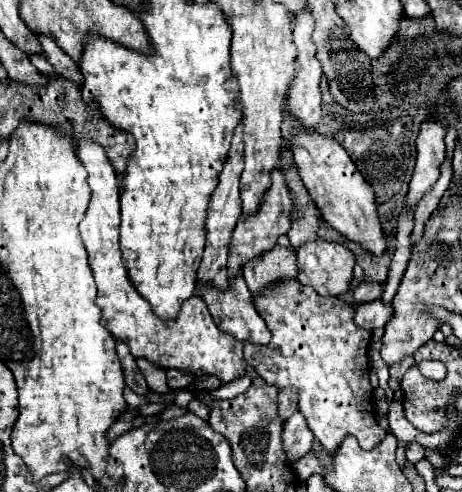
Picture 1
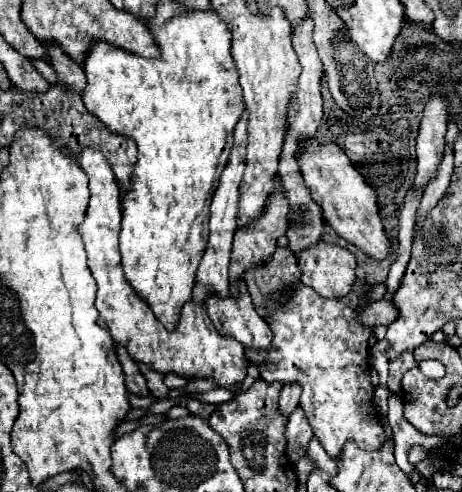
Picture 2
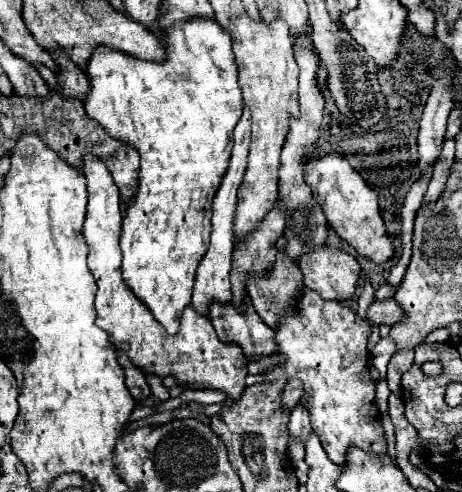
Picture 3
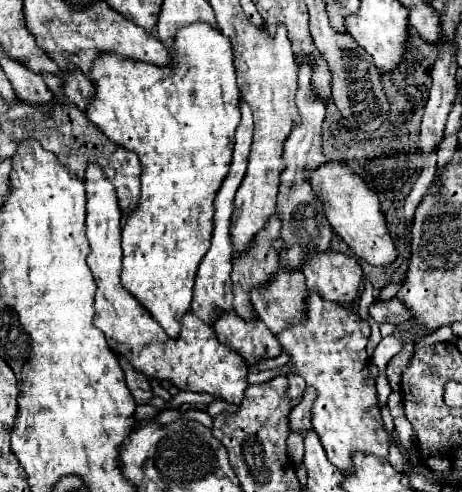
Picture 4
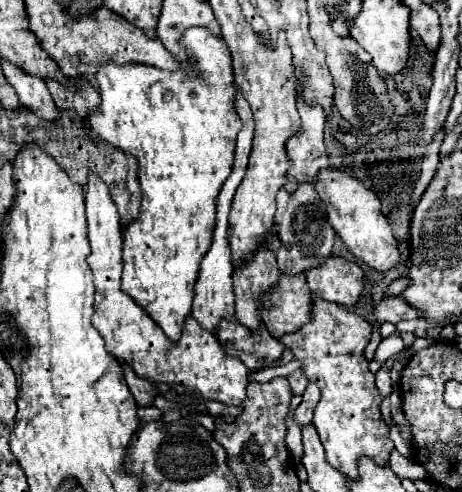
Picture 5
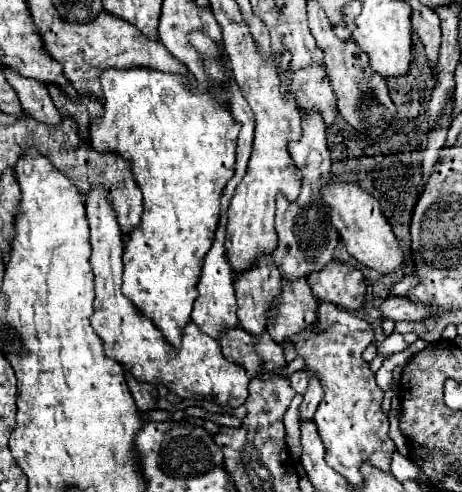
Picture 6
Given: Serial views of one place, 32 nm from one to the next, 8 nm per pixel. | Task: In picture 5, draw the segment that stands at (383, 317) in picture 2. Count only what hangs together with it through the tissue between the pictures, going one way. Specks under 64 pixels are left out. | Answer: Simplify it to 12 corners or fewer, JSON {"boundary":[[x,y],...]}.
{"boundary":[[400,296],[384,298],[376,308],[378,322],[422,318]]}

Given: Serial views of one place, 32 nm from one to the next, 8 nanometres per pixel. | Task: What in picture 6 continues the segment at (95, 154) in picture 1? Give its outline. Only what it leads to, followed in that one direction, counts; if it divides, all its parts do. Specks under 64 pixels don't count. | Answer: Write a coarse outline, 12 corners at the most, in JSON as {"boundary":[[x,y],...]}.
{"boundary":[[86,196],[90,324],[138,382],[238,408],[250,378],[190,322],[182,346],[120,292],[124,242]]}

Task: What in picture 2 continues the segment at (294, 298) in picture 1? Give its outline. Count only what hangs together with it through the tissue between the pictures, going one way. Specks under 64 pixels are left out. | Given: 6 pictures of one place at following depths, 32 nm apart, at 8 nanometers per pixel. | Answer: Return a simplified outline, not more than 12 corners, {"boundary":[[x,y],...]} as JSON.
{"boundary":[[304,284],[274,306],[262,380],[298,382],[328,456],[382,448],[356,310]]}

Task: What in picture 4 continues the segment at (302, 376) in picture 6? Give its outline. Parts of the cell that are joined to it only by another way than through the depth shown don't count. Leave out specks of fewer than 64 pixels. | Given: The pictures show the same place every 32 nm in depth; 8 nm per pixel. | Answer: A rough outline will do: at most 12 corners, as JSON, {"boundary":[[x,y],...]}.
{"boundary":[[300,376],[288,378],[288,398],[300,398],[306,384]]}

